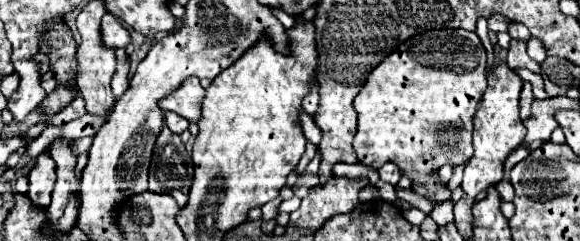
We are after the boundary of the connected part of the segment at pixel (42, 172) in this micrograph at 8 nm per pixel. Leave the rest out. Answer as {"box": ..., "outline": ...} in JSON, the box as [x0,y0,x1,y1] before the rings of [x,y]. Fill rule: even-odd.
{"box":[27,153,55,209],"outline":[[[43,153],[43,155],[37,157],[37,165],[29,173],[29,193],[27,193],[27,197],[31,199],[33,207],[37,207],[37,209],[49,207],[51,191],[53,191],[53,179],[55,179],[53,161],[49,159],[49,155]]]}

